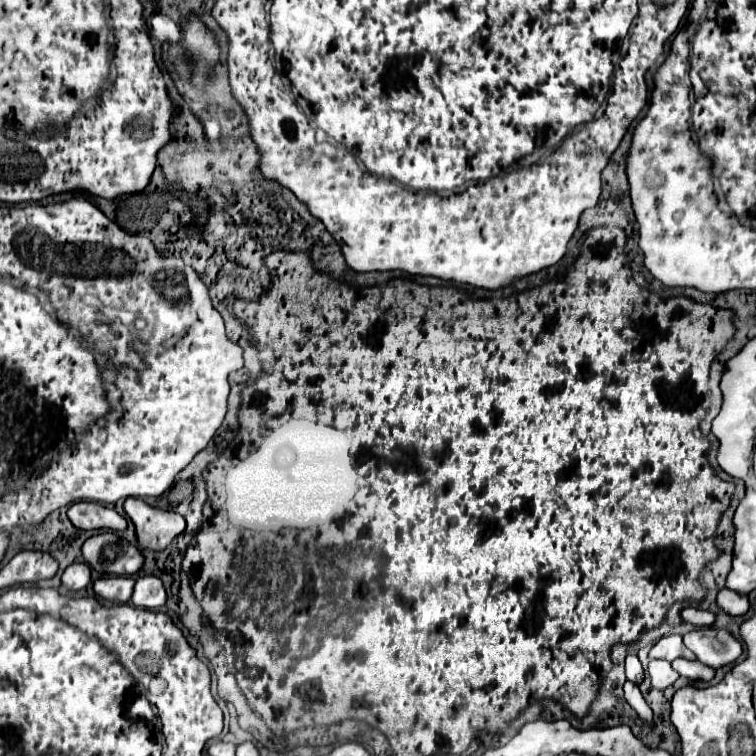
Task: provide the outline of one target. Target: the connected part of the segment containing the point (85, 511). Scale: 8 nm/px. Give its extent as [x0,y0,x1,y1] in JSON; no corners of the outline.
[67,501,127,533]

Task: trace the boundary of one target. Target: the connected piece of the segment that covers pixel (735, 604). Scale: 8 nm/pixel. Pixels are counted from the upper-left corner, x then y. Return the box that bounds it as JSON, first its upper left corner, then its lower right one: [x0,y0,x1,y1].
[717,589,749,617]

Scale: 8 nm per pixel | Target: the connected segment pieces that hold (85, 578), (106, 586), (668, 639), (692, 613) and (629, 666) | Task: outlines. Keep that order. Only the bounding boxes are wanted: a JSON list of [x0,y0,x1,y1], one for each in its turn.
[[61,563,91,591],[93,577,135,603],[649,635,695,661],[683,607,715,629],[625,653,643,685]]

